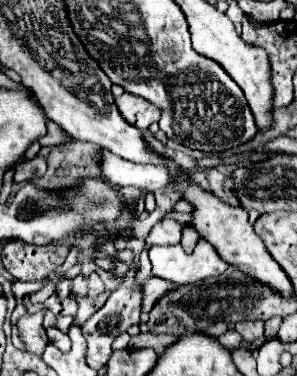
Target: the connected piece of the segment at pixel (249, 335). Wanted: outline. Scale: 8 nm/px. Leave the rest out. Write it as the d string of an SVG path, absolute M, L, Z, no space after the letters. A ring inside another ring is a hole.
M238 321L236 331L244 337L246 343L254 343L264 335L264 323L262 321Z

